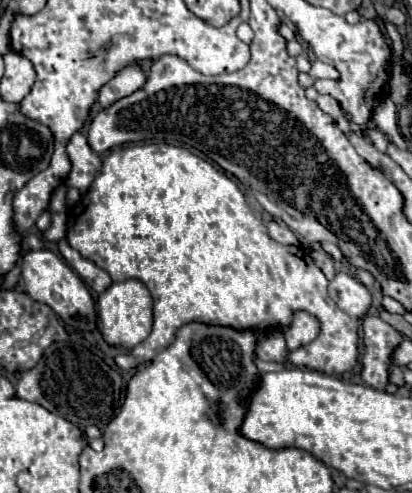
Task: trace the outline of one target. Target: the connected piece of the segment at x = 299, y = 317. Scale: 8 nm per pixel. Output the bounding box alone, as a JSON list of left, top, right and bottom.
[281,310,321,352]

